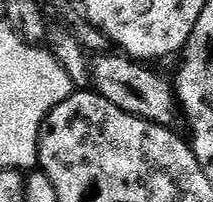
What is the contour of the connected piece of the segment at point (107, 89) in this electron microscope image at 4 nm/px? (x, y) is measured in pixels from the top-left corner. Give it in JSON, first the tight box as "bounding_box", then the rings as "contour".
{"bounding_box":[91,52,179,127],"contour":[[[105,52],[94,57],[91,62],[91,82],[96,93],[103,95],[115,108],[127,112],[131,116],[139,116],[156,126],[172,127],[173,113],[178,113],[179,103],[175,86],[153,68],[142,64],[120,52]]]}

